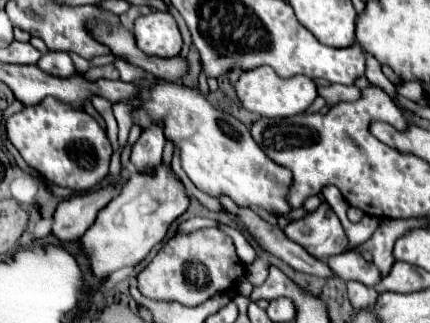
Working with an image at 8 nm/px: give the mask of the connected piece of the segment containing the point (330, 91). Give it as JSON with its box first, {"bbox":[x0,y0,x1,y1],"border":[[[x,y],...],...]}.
{"bbox":[317,84,360,107],"border":[[[331,84],[329,86],[317,86],[318,95],[326,99],[328,107],[334,107],[342,101],[356,101],[360,99],[360,89],[356,85]]]}

